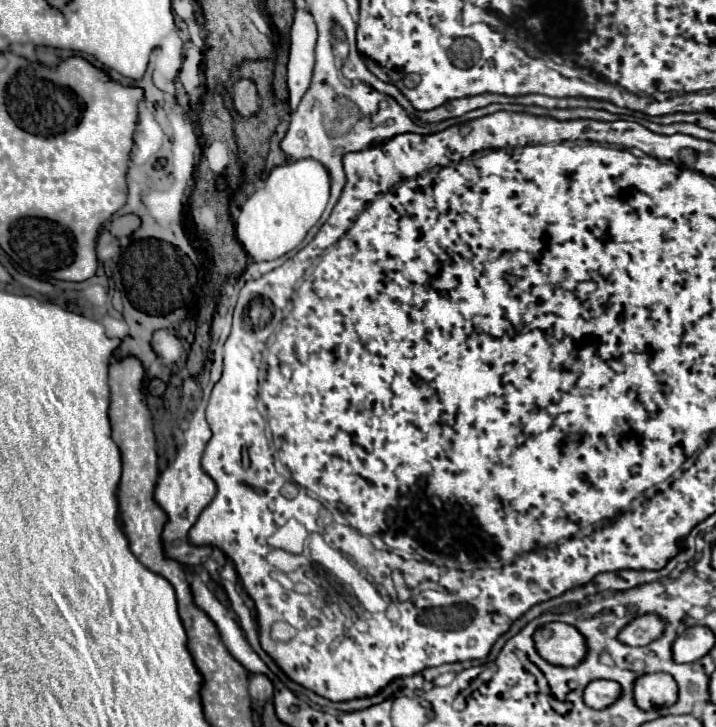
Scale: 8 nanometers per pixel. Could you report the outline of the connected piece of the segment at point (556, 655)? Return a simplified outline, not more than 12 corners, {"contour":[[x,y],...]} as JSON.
{"contour":[[564,622],[534,632],[550,664],[576,666],[586,656],[582,634]]}

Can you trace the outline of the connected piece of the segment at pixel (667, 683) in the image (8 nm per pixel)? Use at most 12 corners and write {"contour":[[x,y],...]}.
{"contour":[[642,674],[634,682],[640,710],[676,702],[670,674]]}

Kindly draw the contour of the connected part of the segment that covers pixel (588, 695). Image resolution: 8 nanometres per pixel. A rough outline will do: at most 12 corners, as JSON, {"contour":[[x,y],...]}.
{"contour":[[594,680],[584,688],[584,704],[596,710],[620,696],[620,686]]}

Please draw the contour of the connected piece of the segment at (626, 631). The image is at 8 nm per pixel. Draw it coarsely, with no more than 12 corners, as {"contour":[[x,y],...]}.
{"contour":[[656,614],[634,618],[618,632],[628,646],[646,646],[664,630]]}

